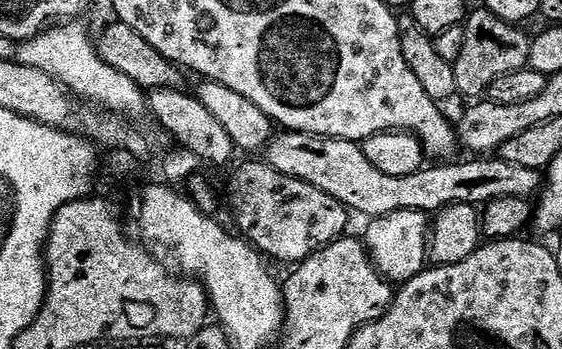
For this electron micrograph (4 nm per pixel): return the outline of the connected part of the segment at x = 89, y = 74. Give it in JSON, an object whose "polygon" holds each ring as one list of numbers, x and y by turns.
{"polygon":[[60,22,33,36,31,40,23,41,18,48,19,63,41,68,59,84,63,84,73,96,89,105,99,106,103,111,127,114,129,117,138,115,142,110,144,112,145,89,102,60,96,52,93,37,88,37,87,26,80,23,84,22]]}

